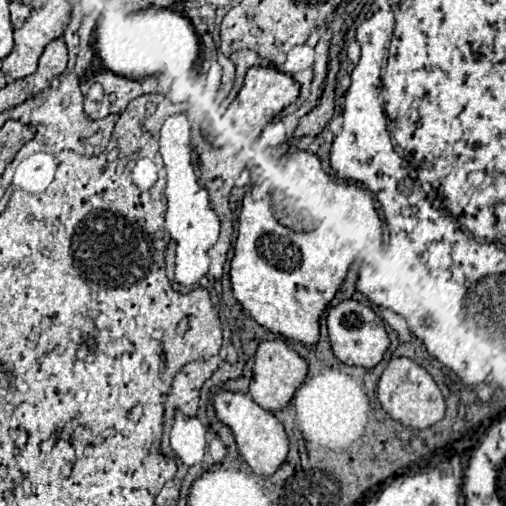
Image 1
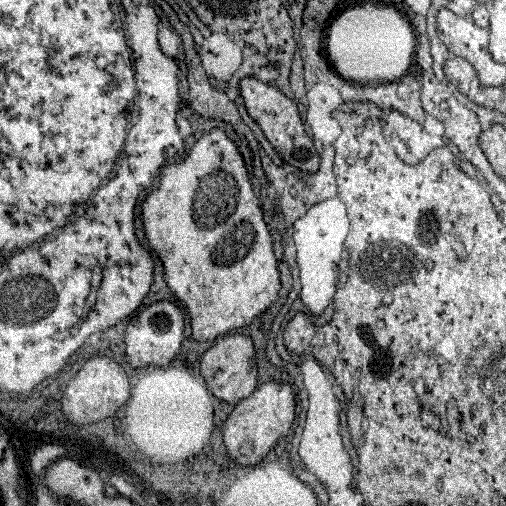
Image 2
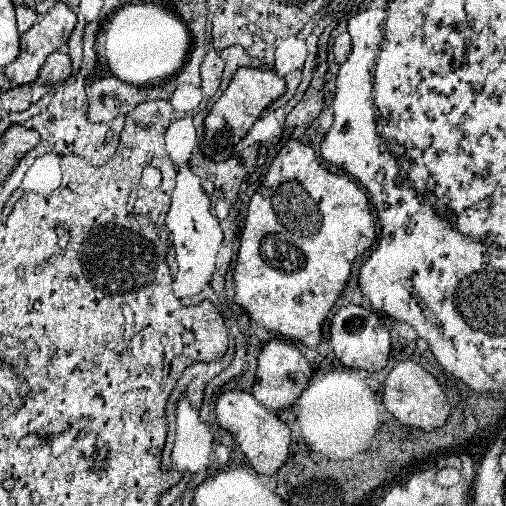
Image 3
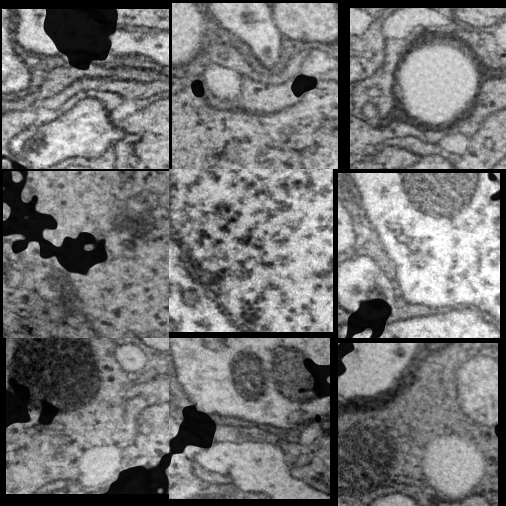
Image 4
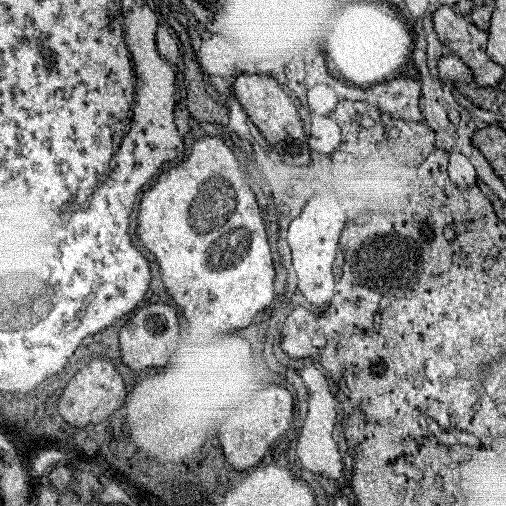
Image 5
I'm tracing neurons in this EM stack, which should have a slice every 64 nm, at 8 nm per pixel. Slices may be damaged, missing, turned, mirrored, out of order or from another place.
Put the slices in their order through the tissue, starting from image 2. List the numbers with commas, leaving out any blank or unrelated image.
2, 5, 3, 1, 4

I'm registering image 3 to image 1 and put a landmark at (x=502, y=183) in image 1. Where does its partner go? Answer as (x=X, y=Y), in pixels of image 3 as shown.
(x=495, y=178)

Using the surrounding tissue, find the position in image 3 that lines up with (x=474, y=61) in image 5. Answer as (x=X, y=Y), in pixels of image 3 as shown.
(x=31, y=61)

